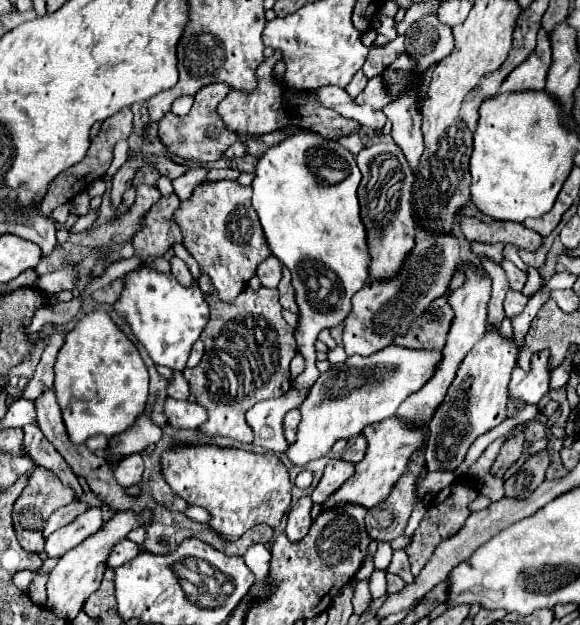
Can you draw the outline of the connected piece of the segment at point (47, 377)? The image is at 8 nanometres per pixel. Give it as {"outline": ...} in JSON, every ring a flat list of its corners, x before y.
{"outline":[[55,333,49,341,49,345,45,347,43,351,43,357,35,369,35,375,33,379,29,381,27,389,23,391,23,399,27,401,37,401,37,397,43,393,43,391,49,391,53,389,53,363,55,363,55,357,63,345,63,339,65,339,65,333]]}

